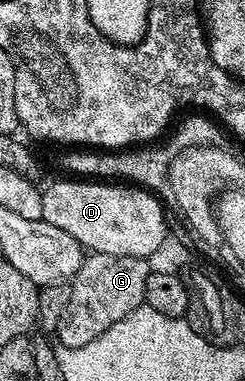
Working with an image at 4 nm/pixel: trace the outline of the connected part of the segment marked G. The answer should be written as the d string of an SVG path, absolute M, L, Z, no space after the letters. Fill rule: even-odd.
M96 252L83 259L78 273L69 285L70 297L58 320L57 343L63 348L88 346L92 338L100 338L108 326L120 322L144 302L144 282L148 282L151 265L140 256L113 256Z

